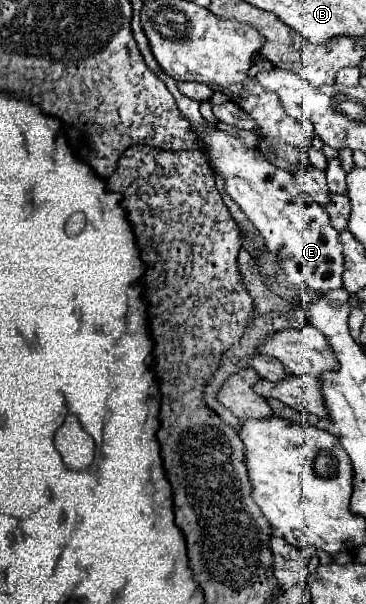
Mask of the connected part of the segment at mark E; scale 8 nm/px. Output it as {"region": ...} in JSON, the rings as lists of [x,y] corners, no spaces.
{"region":[[[207,124],[207,138],[211,142],[211,148],[201,148],[203,154],[209,154],[209,162],[217,166],[221,176],[225,178],[227,192],[231,198],[241,206],[241,210],[247,214],[247,218],[255,224],[259,234],[265,240],[265,248],[279,256],[281,270],[289,282],[295,286],[305,284],[317,292],[329,292],[343,286],[343,244],[339,240],[339,232],[331,226],[329,214],[307,196],[307,192],[301,192],[301,188],[295,186],[295,180],[289,172],[275,168],[265,156],[261,156],[255,148],[245,148],[245,144],[231,134],[225,134],[217,130],[215,124]]]}

